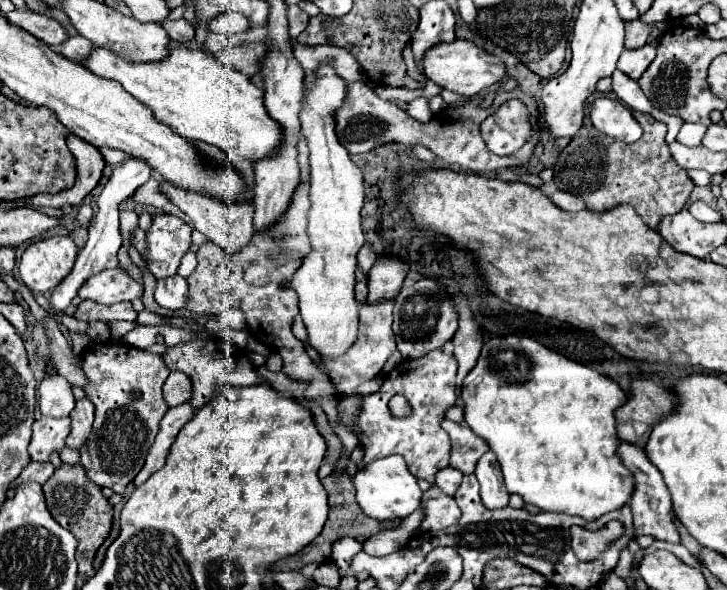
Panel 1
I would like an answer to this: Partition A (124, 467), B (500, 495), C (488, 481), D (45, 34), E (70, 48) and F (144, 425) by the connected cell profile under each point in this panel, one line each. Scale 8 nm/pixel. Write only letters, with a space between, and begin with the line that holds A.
A F
B C
D
E

